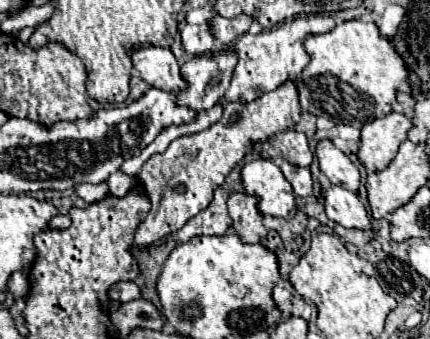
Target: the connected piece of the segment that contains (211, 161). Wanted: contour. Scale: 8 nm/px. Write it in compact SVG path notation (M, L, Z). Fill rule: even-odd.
M294 79L286 81L274 91L262 93L262 97L250 101L250 105L230 103L224 105L224 115L220 121L210 125L206 131L184 135L174 139L162 155L152 155L138 175L139 181L152 201L152 209L144 223L136 229L136 245L150 245L164 235L178 231L190 217L198 215L212 201L216 185L226 181L230 169L244 159L252 149L254 141L266 141L274 133L292 129L300 121L300 101L298 87ZM174 185L186 185L186 193L174 193Z

